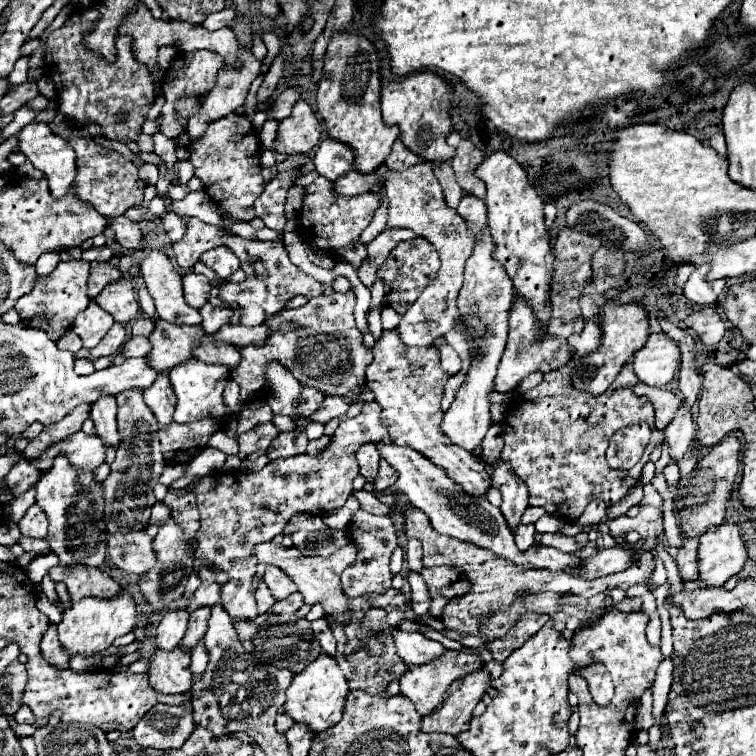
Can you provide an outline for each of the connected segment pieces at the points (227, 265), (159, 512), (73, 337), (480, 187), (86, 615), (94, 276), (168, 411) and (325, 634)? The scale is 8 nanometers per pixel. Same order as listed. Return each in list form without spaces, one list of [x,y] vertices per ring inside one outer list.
[[[219,246],[219,248],[213,248],[209,252],[205,252],[201,256],[201,264],[205,264],[207,268],[211,268],[217,276],[221,278],[229,278],[235,270],[239,270],[239,258],[233,256],[233,252],[225,246]]]
[[[157,502],[151,508],[151,520],[149,520],[149,524],[163,524],[167,518],[169,518],[169,508],[163,502]]]
[[[67,330],[67,334],[57,342],[57,346],[59,346],[61,350],[69,350],[69,352],[77,352],[77,350],[83,348],[81,338],[79,338],[77,334],[73,334],[71,330]]]
[[[451,132],[447,136],[447,144],[457,150],[455,158],[451,160],[451,166],[455,170],[463,194],[471,194],[485,200],[485,184],[473,174],[481,160],[485,160],[485,154],[479,148],[475,148],[475,144],[469,138],[461,138],[457,132]]]
[[[123,590],[117,598],[101,600],[101,598],[83,598],[79,602],[73,602],[69,610],[63,612],[63,620],[57,626],[59,642],[65,648],[69,656],[83,654],[99,654],[107,650],[115,638],[129,634],[135,628],[135,602],[127,590]]]
[[[93,262],[89,276],[89,296],[95,298],[107,284],[113,284],[119,278],[121,278],[119,268],[111,266],[109,262]]]
[[[161,372],[157,376],[157,380],[149,388],[143,390],[143,396],[145,396],[145,404],[155,414],[159,426],[165,426],[173,420],[171,416],[173,416],[177,398],[175,398],[175,392],[169,384],[169,374],[167,372]]]
[[[325,628],[321,632],[315,632],[315,636],[321,642],[325,654],[329,654],[329,656],[335,656],[337,654],[337,640],[335,640],[335,636],[333,636],[333,632],[329,628]]]

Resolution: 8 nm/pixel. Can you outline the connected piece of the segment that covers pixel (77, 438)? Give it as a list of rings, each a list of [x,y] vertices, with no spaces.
[[[75,432],[69,438],[51,444],[39,458],[31,460],[33,466],[41,472],[47,472],[53,466],[55,456],[67,456],[77,472],[93,472],[105,462],[103,446],[99,436],[87,436],[85,432]]]

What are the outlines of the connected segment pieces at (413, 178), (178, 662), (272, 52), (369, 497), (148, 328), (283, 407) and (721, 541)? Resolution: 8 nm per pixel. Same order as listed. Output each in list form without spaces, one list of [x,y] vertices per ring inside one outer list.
[[[423,162],[415,168],[407,168],[403,172],[389,172],[387,174],[387,196],[389,196],[389,220],[387,226],[401,226],[413,230],[417,236],[427,238],[441,260],[441,268],[435,276],[435,280],[421,292],[417,302],[405,312],[401,318],[397,332],[401,336],[401,342],[409,346],[429,346],[435,342],[435,338],[443,336],[455,326],[457,316],[457,294],[463,286],[463,270],[465,262],[472,255],[475,241],[483,238],[492,240],[487,230],[485,234],[469,236],[467,222],[451,210],[443,200],[443,190],[439,186],[439,180],[433,174],[431,164]]]
[[[183,648],[171,652],[157,650],[151,656],[149,684],[159,694],[187,694],[193,686],[193,672],[189,672],[189,654]]]
[[[267,32],[267,34],[263,34],[263,42],[265,42],[265,46],[267,46],[267,56],[265,56],[265,60],[263,60],[263,66],[261,66],[261,74],[267,74],[267,70],[269,70],[269,66],[271,66],[271,62],[275,60],[275,56],[277,56],[277,52],[279,52],[279,48],[281,48],[281,42],[279,42],[279,38],[275,36],[275,34],[271,34],[271,32]]]
[[[355,490],[353,496],[359,500],[361,504],[361,510],[365,512],[371,512],[371,514],[379,514],[379,516],[387,516],[389,514],[389,508],[385,504],[381,504],[373,492],[367,492],[367,490]]]
[[[139,318],[139,320],[135,320],[131,332],[133,332],[133,336],[149,336],[153,332],[153,328],[155,328],[155,322],[151,318]]]
[[[277,362],[267,364],[267,382],[269,382],[269,398],[273,414],[293,414],[295,398],[301,394],[303,386],[289,374],[289,370]]]
[[[725,522],[723,526],[709,528],[699,538],[699,580],[707,584],[707,588],[723,586],[731,576],[735,576],[747,560],[747,548],[741,538],[741,530],[737,524]]]

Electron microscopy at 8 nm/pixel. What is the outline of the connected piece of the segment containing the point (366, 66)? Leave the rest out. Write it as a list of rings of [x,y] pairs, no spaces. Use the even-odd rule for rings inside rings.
[[[337,32],[331,38],[323,76],[317,84],[317,110],[325,120],[329,138],[347,144],[355,152],[353,168],[357,172],[375,172],[391,152],[393,142],[399,138],[397,126],[385,126],[381,118],[381,82],[375,46],[357,34]]]

